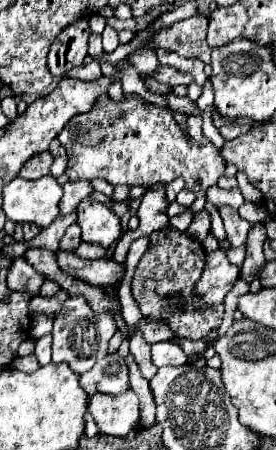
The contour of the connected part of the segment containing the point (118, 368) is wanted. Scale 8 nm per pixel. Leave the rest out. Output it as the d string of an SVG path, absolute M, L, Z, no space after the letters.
M107 354L103 360L95 364L93 370L79 376L79 386L91 396L93 392L105 394L121 394L129 390L127 364L119 354Z

